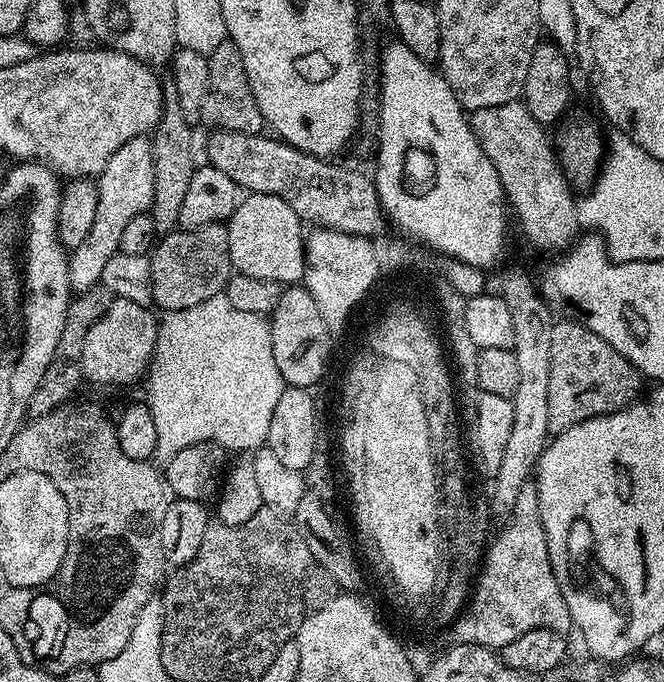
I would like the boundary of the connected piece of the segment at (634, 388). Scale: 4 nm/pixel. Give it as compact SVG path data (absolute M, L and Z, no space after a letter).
M560 318L553 323L550 330L550 426L549 433L555 434L570 430L570 426L578 426L578 422L586 422L595 416L608 416L611 412L620 412L627 408L641 395L640 372L610 342L598 338L594 330L581 324L575 318Z

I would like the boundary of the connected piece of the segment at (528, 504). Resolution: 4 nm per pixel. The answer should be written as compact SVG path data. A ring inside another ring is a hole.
M528 483L518 494L518 500L514 502L512 511L508 513L503 524L500 537L487 545L486 555L470 596L472 628L476 631L475 643L481 644L483 648L503 650L510 646L510 642L514 642L514 638L522 638L522 634L527 634L529 630L545 628L565 634L571 633L574 625L570 606L566 606L566 598L562 598L558 578L554 578L554 570L550 566L550 550L546 546L546 530L542 526L535 483Z

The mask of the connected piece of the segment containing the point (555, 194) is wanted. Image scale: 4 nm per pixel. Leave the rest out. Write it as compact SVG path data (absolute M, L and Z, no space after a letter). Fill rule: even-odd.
M511 100L502 106L486 106L471 113L470 123L486 158L490 158L490 162L494 162L494 170L498 170L498 178L504 187L504 195L510 205L511 215L515 223L516 220L520 223L525 238L544 252L556 252L552 254L560 254L571 248L582 232L582 225L576 213L577 197L572 196L573 189L560 169L557 149L553 141L551 144L547 134L544 133L547 132L545 125L538 123L520 100Z

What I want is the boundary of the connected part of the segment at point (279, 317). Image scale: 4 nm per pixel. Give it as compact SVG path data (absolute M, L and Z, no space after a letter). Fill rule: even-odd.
M303 286L285 287L278 298L278 306L270 314L270 327L274 362L278 365L278 374L282 374L285 385L311 389L312 384L323 378L328 368L334 340L326 322L322 322L322 310L318 310L318 302L314 302L308 289Z

